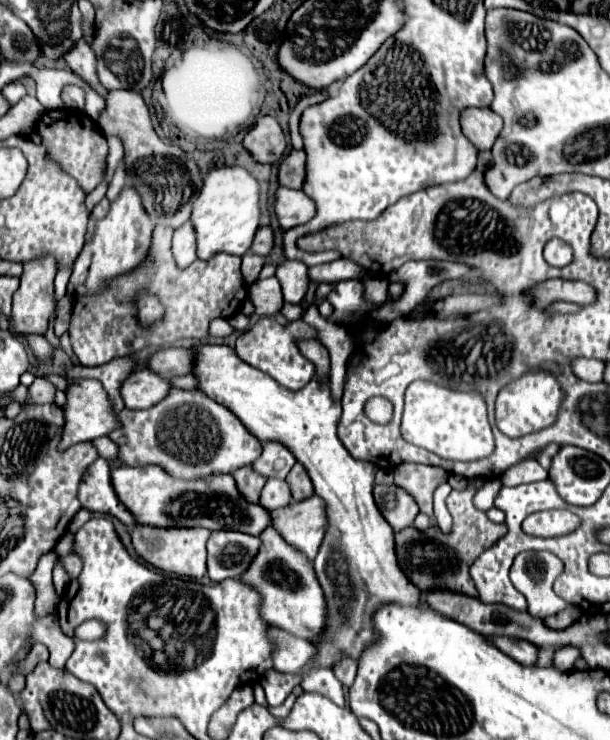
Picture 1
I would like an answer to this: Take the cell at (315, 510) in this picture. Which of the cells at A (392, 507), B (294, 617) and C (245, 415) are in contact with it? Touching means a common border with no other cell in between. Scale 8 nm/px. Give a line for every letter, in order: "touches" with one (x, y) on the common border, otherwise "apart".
A: apart
B: touches (289, 543)
C: touches (325, 523)

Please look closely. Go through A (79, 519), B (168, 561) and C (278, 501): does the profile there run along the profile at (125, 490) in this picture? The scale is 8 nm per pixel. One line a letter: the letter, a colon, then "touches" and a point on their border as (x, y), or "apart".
A: apart
B: touches (174, 527)
C: touches (263, 507)

